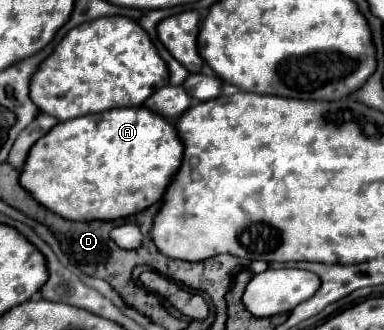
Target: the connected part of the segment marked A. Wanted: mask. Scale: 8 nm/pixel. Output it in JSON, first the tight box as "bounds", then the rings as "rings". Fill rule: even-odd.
{"bounds":[21,107,183,221],"rings":[[[123,107],[109,109],[103,113],[93,113],[77,117],[71,121],[57,123],[49,135],[43,135],[29,151],[27,163],[21,171],[21,185],[49,211],[61,213],[71,221],[91,221],[91,219],[119,219],[135,215],[153,203],[159,203],[181,167],[183,143],[177,135],[175,125],[161,119],[161,115],[149,111],[147,107]]]}

